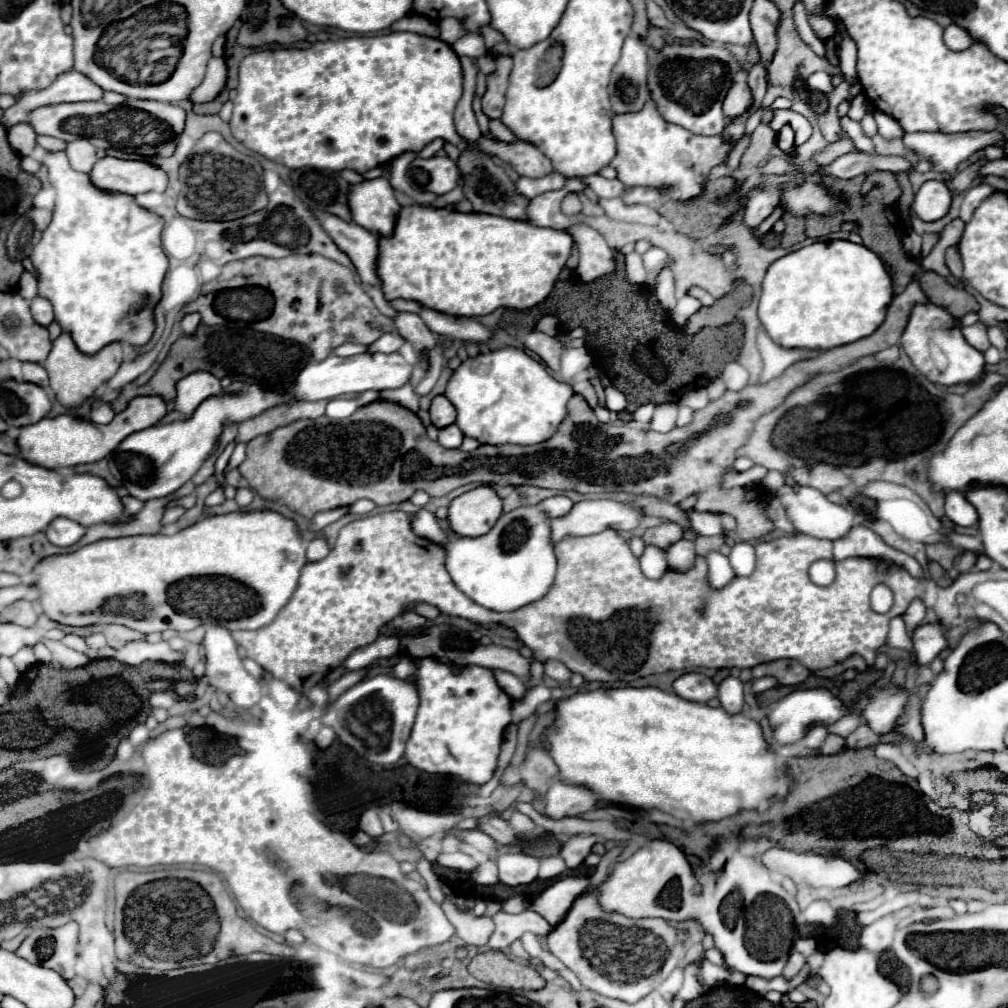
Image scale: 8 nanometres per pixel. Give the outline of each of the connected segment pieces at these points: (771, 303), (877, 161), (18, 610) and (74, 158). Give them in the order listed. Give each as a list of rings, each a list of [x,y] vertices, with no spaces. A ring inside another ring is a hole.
[[[850,240],[814,242],[772,262],[762,282],[758,318],[768,336],[784,348],[828,350],[870,336],[882,324],[892,296],[894,290],[890,274],[872,250]]]
[[[848,152],[834,160],[828,166],[820,166],[818,172],[830,174],[836,178],[854,178],[860,174],[870,174],[872,170],[888,170],[888,172],[908,172],[912,164],[900,156],[878,156],[868,152]]]
[[[18,600],[2,612],[2,618],[4,622],[16,622],[20,626],[34,626],[38,618],[36,604],[30,600]]]
[[[78,138],[74,142],[68,142],[64,152],[68,156],[70,166],[78,172],[90,172],[92,166],[96,164],[96,160],[98,160],[96,148],[86,138]]]

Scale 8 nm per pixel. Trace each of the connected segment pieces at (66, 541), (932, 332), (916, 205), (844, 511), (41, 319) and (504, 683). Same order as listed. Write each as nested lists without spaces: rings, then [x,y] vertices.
[[[56,518],[50,522],[50,526],[44,530],[44,534],[54,546],[70,548],[86,534],[86,528],[70,518]]]
[[[920,302],[916,304],[916,310],[912,310],[912,318],[908,318],[908,326],[904,328],[900,344],[916,370],[920,370],[934,384],[950,386],[980,380],[984,374],[984,356],[976,348],[968,346],[968,342],[964,342],[960,330],[960,320],[956,320],[946,308],[932,302]]]
[[[930,180],[930,182],[924,182],[922,188],[916,192],[912,202],[912,212],[920,220],[932,222],[946,216],[946,212],[950,210],[950,202],[952,202],[952,194],[948,186],[944,182]]]
[[[782,486],[778,490],[780,502],[786,508],[786,516],[792,522],[794,530],[798,534],[806,534],[806,536],[814,536],[814,538],[828,538],[828,540],[838,540],[842,538],[852,526],[858,524],[856,520],[856,512],[852,508],[844,508],[838,504],[832,504],[822,492],[818,492],[816,488],[808,488],[808,486],[800,486],[798,490],[792,486]]]
[[[42,296],[32,298],[32,300],[30,300],[30,312],[32,312],[34,320],[36,320],[40,326],[48,326],[48,324],[54,320],[52,302],[48,302],[48,298],[42,298]]]
[[[492,670],[492,674],[494,674],[496,682],[500,684],[500,688],[504,692],[508,692],[514,700],[520,700],[524,696],[526,686],[524,686],[524,680],[522,678],[518,678],[518,676],[510,674],[510,672],[504,672],[504,670]]]

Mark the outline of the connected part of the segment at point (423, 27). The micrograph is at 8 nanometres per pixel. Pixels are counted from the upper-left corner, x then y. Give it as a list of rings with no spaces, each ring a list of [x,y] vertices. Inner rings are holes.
[[[408,14],[400,20],[396,20],[390,30],[394,32],[414,32],[414,34],[422,34],[422,36],[438,36],[438,26],[434,22],[430,22],[424,16],[418,14]]]

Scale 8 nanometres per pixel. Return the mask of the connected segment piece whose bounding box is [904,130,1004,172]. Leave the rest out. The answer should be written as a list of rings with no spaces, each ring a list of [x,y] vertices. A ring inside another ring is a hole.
[[[972,130],[958,134],[942,134],[942,132],[914,132],[904,134],[904,144],[912,148],[918,156],[926,158],[934,170],[954,172],[956,166],[968,160],[974,152],[1004,140],[1000,130]]]

